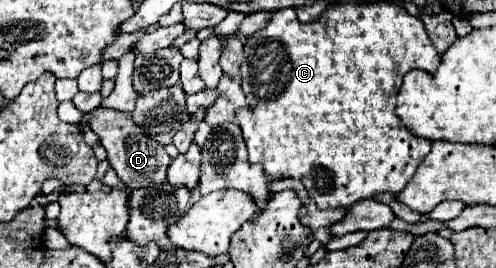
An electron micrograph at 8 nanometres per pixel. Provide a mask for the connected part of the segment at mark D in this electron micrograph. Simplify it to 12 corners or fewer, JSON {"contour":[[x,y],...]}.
{"contour":[[96,107],[90,129],[130,189],[166,181],[168,153],[132,113]]}

